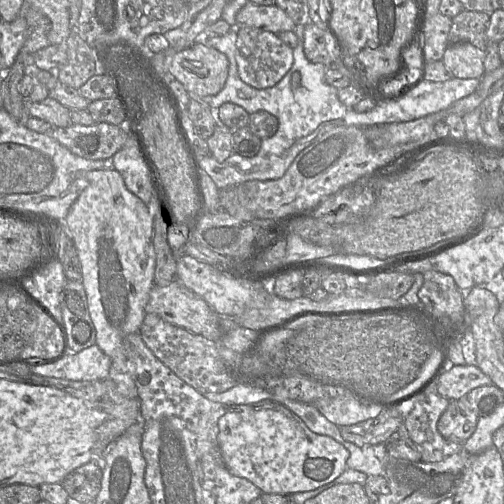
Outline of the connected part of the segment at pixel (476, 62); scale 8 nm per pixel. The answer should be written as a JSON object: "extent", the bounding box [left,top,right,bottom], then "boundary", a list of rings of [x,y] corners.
{"extent":[442,42,485,79],"boundary":[[[469,42],[449,44],[442,61],[456,78],[480,79],[484,74],[485,51]]]}

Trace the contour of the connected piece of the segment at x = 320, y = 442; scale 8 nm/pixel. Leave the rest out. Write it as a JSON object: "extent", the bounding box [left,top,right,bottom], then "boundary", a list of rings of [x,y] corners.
{"extent":[218,400,348,494],"boundary":[[[272,400],[234,405],[218,420],[218,444],[223,461],[235,476],[245,478],[263,493],[294,494],[314,490],[346,469],[348,450],[333,438],[311,431],[290,409]]]}

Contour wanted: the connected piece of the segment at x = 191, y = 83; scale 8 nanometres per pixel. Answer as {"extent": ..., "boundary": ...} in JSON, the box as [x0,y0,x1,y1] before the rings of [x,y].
{"extent":[160,43,229,99],"boundary":[[[195,43],[179,52],[170,51],[170,47],[160,52],[165,52],[165,67],[173,78],[184,86],[190,99],[217,95],[225,86],[229,72],[229,60],[215,48],[204,43]]]}

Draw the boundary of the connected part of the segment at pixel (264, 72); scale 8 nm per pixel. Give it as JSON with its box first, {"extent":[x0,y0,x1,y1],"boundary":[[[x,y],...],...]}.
{"extent":[236,26,293,89],"boundary":[[[236,26],[236,63],[240,79],[256,89],[275,86],[293,65],[293,49],[284,44],[277,34],[260,29]]]}

